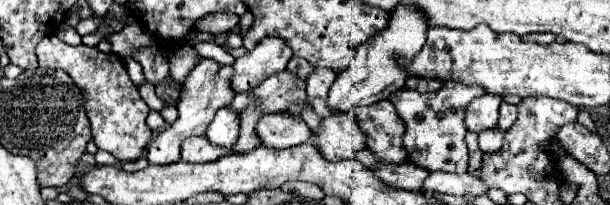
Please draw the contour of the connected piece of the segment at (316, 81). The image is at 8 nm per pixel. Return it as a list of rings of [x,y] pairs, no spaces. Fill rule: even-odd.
[[[314,68],[314,72],[308,76],[306,84],[306,94],[308,94],[308,102],[312,104],[312,108],[316,110],[318,116],[330,116],[332,110],[326,108],[326,98],[328,98],[328,90],[332,86],[332,82],[336,80],[336,72],[328,70],[328,68]]]

